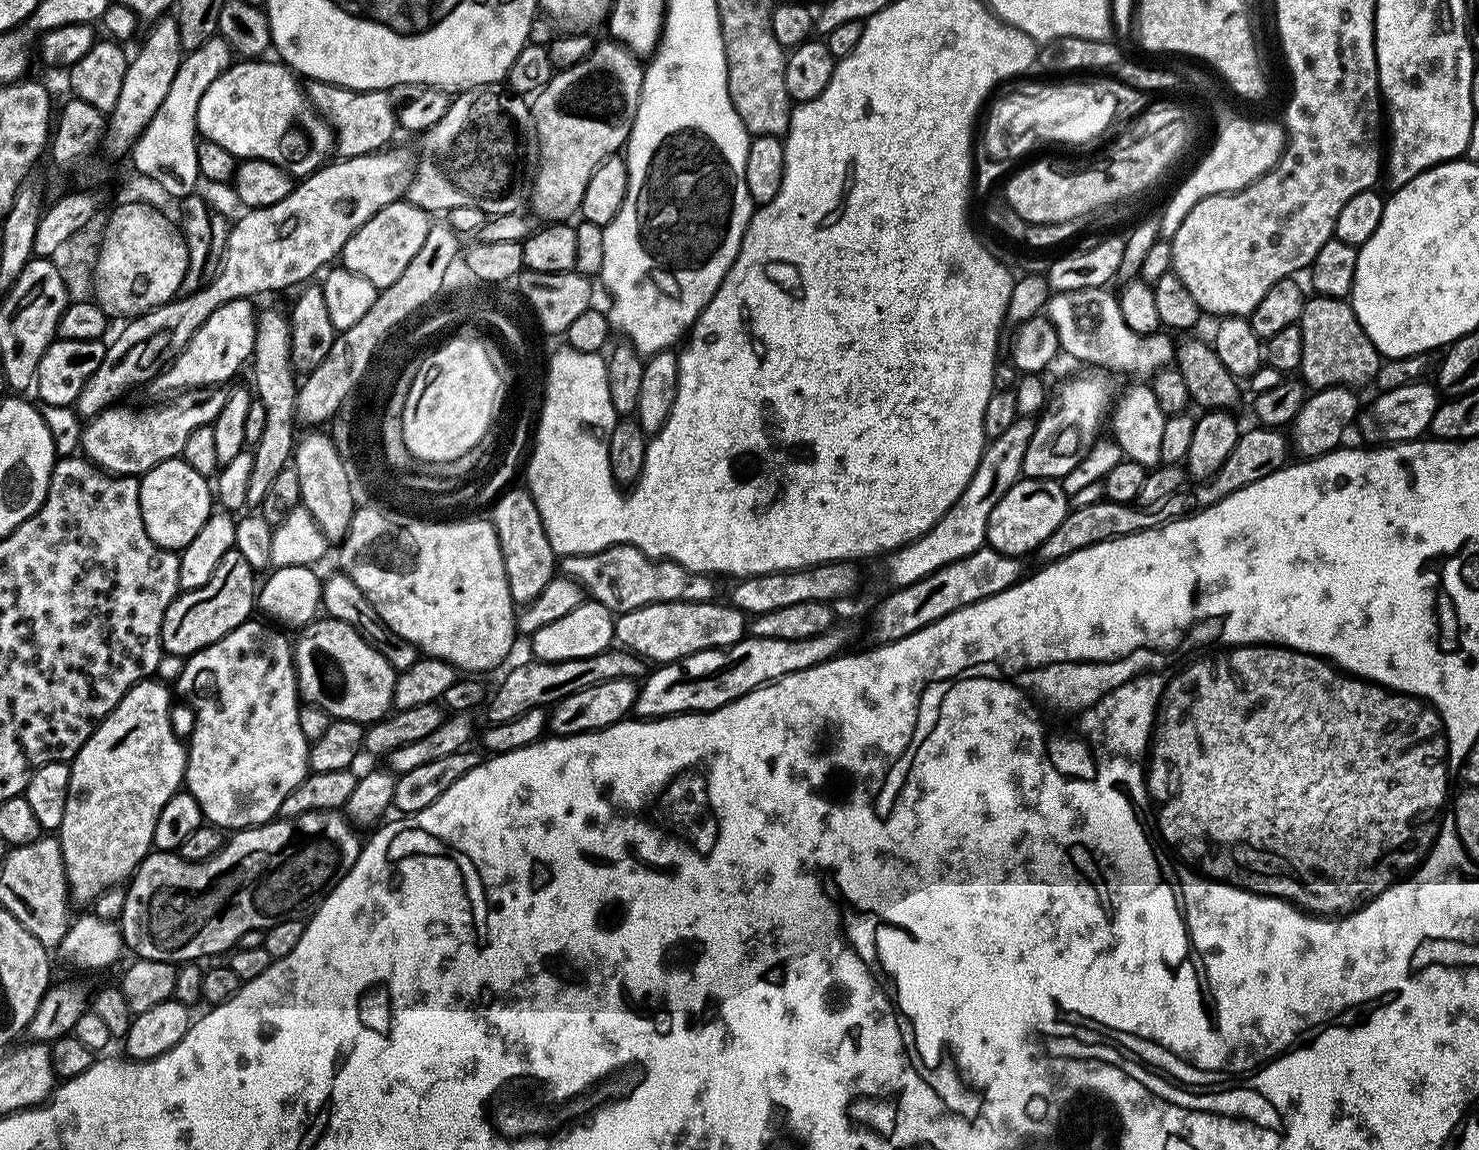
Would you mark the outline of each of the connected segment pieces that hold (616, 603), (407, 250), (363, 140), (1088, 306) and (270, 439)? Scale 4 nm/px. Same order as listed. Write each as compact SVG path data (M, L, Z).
M619 544L594 554L565 556L559 561L558 568L563 575L578 582L591 599L606 606L614 614L662 602L707 604L716 592L716 584L712 581L715 579L711 575L691 572L673 560L653 560L629 544Z
M398 199L378 210L378 214L371 216L362 227L354 230L354 234L350 234L342 253L342 266L366 278L366 282L378 290L386 289L402 278L402 270L406 270L414 254L422 250L422 242L426 242L429 227L429 213L409 204L407 199Z
M308 80L306 91L312 107L332 127L334 148L341 157L369 156L372 152L387 149L393 143L392 135L398 132L398 125L396 109L392 107L392 98L387 91L355 92L352 88L321 80Z
M1107 287L1091 288L1090 290L1070 290L1069 292L1052 292L1048 298L1046 317L1057 331L1059 351L1065 356L1073 356L1076 360L1085 360L1088 366L1098 370L1107 370L1109 373L1125 372L1128 378L1151 378L1164 368L1169 367L1176 358L1176 344L1167 331L1157 330L1143 336L1130 326L1126 326L1126 318L1122 318L1120 301L1115 291Z
M260 308L256 313L256 337L254 350L250 357L252 368L252 384L255 399L262 402L266 410L266 422L262 430L262 438L251 449L254 466L250 469L250 483L246 489L246 505L249 509L259 509L262 498L266 498L266 489L274 477L289 467L293 451L298 439L298 422L296 419L296 389L298 376L290 358L289 317L284 316L276 308Z

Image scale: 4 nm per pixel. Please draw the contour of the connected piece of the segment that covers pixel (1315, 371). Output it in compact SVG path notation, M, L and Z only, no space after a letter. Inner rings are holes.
M1313 295L1305 299L1298 323L1302 330L1302 362L1298 376L1309 389L1330 386L1355 389L1356 384L1371 385L1375 381L1382 363L1381 354L1362 330L1347 299Z

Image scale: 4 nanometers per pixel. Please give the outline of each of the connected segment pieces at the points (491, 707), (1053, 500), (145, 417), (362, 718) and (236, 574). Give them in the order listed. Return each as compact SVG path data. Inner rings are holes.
M609 650L600 652L597 656L590 658L574 658L566 662L546 662L535 658L529 659L529 664L520 664L517 668L512 668L504 676L504 681L496 688L496 693L491 693L490 699L487 701L488 708L488 724L501 724L502 722L510 722L510 718L518 718L522 714L526 714L526 710L531 708L544 708L557 704L562 698L566 698L570 694L574 694L574 690L586 690L586 686L594 686L598 682L606 682L610 678L630 678L636 680L643 677L646 672L646 661L641 656L635 656L633 652L623 650Z
M1021 478L990 510L990 522L986 526L987 547L1007 556L1024 558L1027 552L1035 553L1062 526L1070 511L1070 497L1064 492L1060 480L1046 478Z
M220 386L190 388L161 399L164 401L153 408L105 408L83 425L79 451L83 459L95 464L101 472L139 478L158 466L158 462L177 459L193 430L215 422L227 397L227 391Z
M316 618L312 623L299 629L294 640L294 655L296 658L296 687L299 695L307 703L326 710L337 720L357 720L365 726L384 719L392 708L392 695L396 685L397 671L382 658L374 646L367 644L355 628L346 622L331 618Z
M230 551L222 562L218 562L218 570L206 582L206 586L198 586L189 592L181 591L172 605L166 610L166 618L162 618L161 649L169 656L193 656L198 650L218 642L230 630L244 624L253 615L257 603L257 573L242 558L238 551Z

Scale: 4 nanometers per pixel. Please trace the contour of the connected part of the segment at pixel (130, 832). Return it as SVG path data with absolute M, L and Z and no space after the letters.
M139 680L114 706L114 710L78 750L70 762L70 786L66 798L66 814L58 829L62 862L68 879L68 894L84 906L91 905L107 888L123 885L153 851L152 839L158 814L170 798L181 791L188 761L185 741L176 737L172 729L172 696L163 680Z

